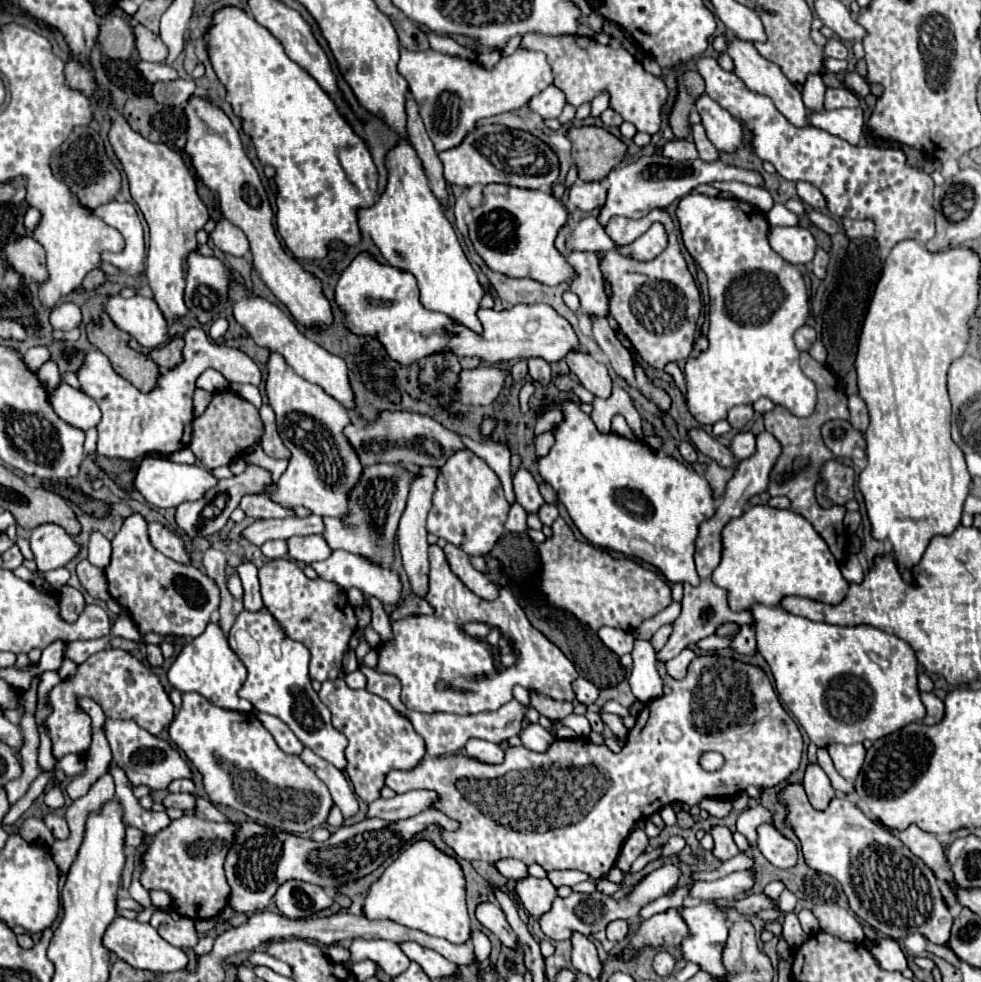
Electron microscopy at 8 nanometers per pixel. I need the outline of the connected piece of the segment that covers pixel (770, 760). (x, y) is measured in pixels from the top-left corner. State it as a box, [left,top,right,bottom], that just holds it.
[386,653,802,879]

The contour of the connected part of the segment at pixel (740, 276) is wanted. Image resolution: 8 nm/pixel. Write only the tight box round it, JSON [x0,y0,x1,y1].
[676,193,816,425]

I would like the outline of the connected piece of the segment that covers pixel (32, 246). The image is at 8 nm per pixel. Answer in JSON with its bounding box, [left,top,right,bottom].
[6,237,48,283]

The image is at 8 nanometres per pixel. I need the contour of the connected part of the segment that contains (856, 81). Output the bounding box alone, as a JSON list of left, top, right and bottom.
[844,73,870,97]

